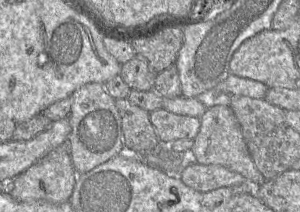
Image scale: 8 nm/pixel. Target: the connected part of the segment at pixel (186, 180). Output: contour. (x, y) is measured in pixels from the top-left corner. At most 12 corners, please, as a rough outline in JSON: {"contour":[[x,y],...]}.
{"contour":[[191,162],[179,178],[206,193],[246,181],[222,165]]}

